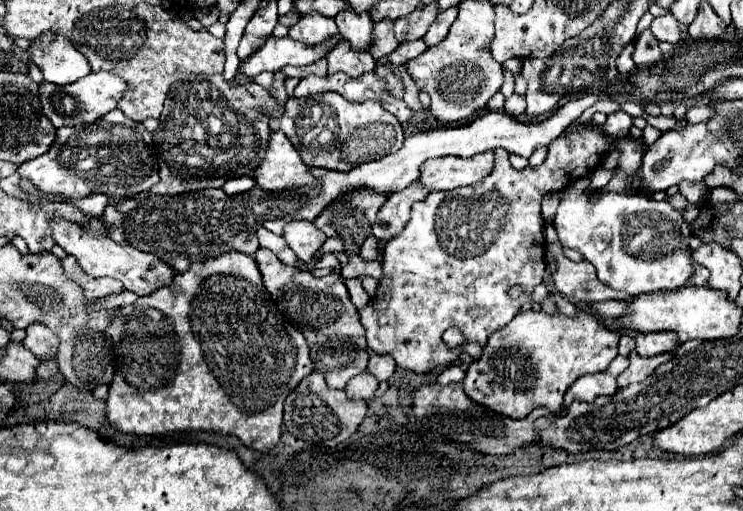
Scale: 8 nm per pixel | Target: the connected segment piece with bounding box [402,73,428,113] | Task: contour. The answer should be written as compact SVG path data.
M404 73L402 77L404 77L404 85L406 85L404 101L406 101L414 111L418 111L418 113L426 113L428 109L424 109L424 107L422 107L422 103L418 101L418 87L416 87L416 83L410 79L410 75L408 75L408 73Z

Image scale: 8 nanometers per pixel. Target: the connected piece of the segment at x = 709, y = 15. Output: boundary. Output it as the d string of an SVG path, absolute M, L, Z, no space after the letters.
M704 1L700 7L700 15L688 27L690 39L706 39L706 37L720 37L726 29L726 23L712 11L710 3Z

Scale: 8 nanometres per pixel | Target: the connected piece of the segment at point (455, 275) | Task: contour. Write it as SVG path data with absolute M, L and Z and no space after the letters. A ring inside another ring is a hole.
M578 127L576 133L562 135L550 145L550 153L546 161L538 167L514 169L508 161L508 153L504 149L496 149L494 171L484 183L476 187L460 187L454 191L432 191L424 201L412 205L410 221L400 235L390 239L382 253L382 271L384 279L376 289L376 297L368 303L368 309L360 313L360 321L366 329L366 343L378 355L390 355L396 361L396 367L412 371L412 373L428 373L436 367L450 365L464 351L472 359L482 355L482 349L488 337L504 327L522 307L522 303L530 301L530 295L536 285L542 283L546 261L544 261L544 237L542 237L542 215L540 215L540 197L544 193L562 191L572 185L576 179L584 175L592 175L594 167L604 159L604 155L612 149L620 149L622 157L618 167L626 173L636 173L640 167L640 159L644 155L644 145L634 139L618 139L616 143L602 135L600 129ZM522 285L524 293L518 299L510 299L506 295L508 287ZM448 327L458 327L466 339L462 347L448 347L442 341L442 333Z

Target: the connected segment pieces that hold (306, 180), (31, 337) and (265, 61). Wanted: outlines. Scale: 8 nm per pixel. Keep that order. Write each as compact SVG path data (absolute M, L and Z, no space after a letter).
M276 131L270 135L270 147L260 167L254 173L256 185L266 191L284 191L284 189L300 189L304 185L318 187L318 179L304 165L302 157L290 143L290 139Z
M32 323L26 329L26 339L22 341L26 349L30 349L40 361L48 361L48 359L56 359L56 351L58 351L58 339L52 331L48 331L48 327L40 325L40 323Z
M342 35L326 39L318 47L304 47L304 43L292 43L292 39L288 39L288 37L282 37L282 39L268 37L268 41L262 45L260 51L256 51L254 55L250 55L248 59L244 59L240 63L240 67L238 67L240 81L238 83L244 83L244 81L248 83L262 71L276 73L286 65L304 67L312 61L318 61L324 57L324 51L328 51L328 47L332 47L332 43L340 37Z

